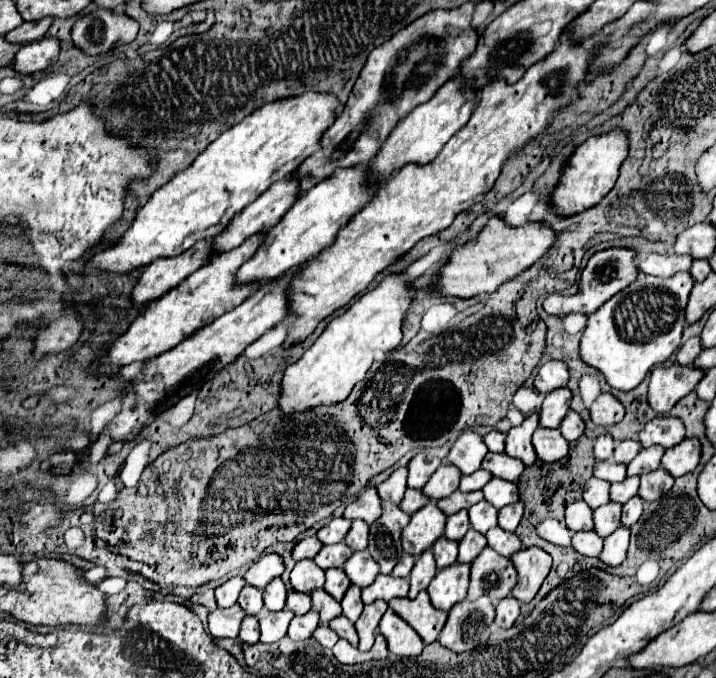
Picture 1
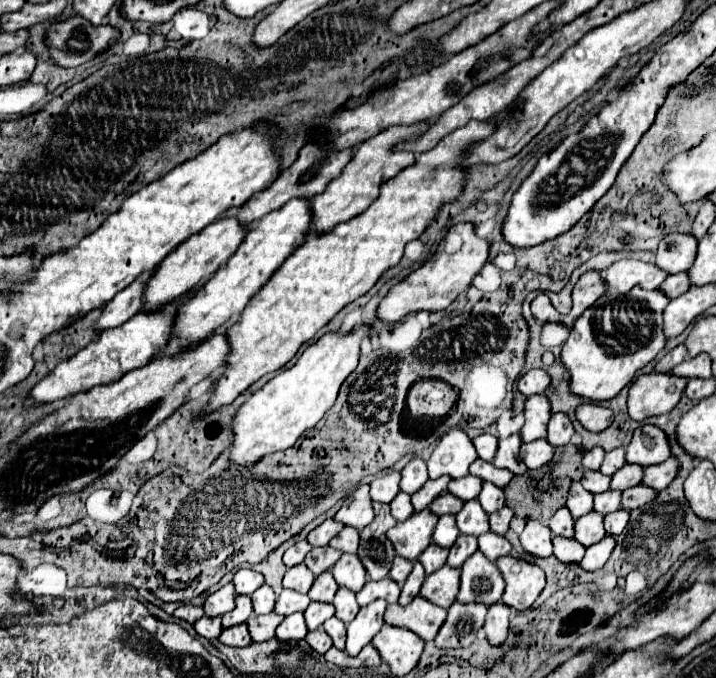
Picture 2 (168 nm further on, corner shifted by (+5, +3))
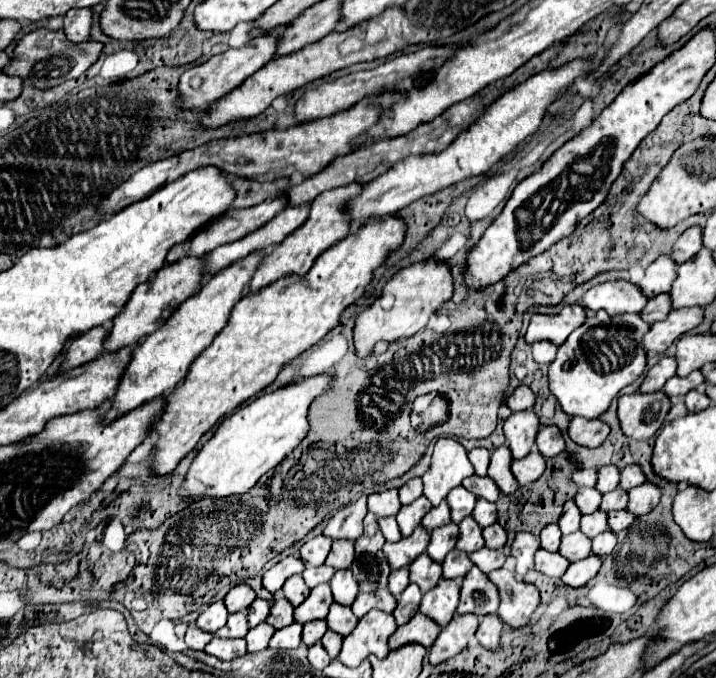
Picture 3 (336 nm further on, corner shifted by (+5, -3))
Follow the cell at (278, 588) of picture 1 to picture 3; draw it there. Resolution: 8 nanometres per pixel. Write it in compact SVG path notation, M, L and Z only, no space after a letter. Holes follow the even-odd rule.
M256 599L252 605L250 605L250 609L248 609L248 625L252 627L252 625L258 625L258 623L262 623L262 621L266 621L266 617L268 617L268 613L270 613L270 603L268 601L264 601L264 599Z

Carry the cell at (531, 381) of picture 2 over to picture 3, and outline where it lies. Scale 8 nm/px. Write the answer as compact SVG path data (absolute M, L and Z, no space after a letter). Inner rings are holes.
M520 385L516 387L504 401L512 413L518 413L518 411L526 411L526 409L532 409L534 407L534 393L526 387L526 385Z

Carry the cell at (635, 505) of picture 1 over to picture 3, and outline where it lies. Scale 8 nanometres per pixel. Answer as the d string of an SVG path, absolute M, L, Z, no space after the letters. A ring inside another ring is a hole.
M606 531L606 533L592 539L592 551L590 553L596 555L596 557L604 557L614 549L614 545L616 545L616 535Z

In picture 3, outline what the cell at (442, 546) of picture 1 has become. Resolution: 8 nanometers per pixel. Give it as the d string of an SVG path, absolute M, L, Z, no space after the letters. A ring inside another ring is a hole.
M424 553L410 565L410 583L416 583L422 593L430 591L438 585L442 577L442 565L436 561L430 561L430 557Z

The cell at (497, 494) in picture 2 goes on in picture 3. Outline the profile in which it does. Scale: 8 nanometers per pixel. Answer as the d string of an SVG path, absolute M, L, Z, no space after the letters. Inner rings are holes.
M476 501L476 507L472 511L472 519L484 529L496 521L496 505L490 501Z

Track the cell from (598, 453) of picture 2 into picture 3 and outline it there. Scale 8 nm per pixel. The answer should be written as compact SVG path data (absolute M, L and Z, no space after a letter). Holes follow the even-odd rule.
M578 469L572 475L572 479L578 487L594 487L596 485L596 475L598 475L596 469Z

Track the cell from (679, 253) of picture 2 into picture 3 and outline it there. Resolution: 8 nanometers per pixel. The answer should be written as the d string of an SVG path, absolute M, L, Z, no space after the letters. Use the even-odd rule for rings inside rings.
M664 255L660 259L656 259L648 269L646 269L646 275L644 279L640 281L640 291L646 299L652 299L660 293L668 293L670 291L670 285L676 277L676 269L678 265L672 261L670 255Z

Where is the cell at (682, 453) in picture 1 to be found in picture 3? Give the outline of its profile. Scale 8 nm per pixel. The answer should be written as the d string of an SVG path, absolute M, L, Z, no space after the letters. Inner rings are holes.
M644 483L640 487L630 489L626 511L636 517L642 517L642 515L650 513L658 505L658 501L660 501L660 489L652 483Z

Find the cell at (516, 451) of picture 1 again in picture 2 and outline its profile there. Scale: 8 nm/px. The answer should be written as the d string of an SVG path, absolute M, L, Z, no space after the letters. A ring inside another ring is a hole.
M512 433L510 437L500 439L500 447L492 463L510 469L514 475L522 475L526 471L526 463L522 463L520 459L520 443L522 443L520 433Z

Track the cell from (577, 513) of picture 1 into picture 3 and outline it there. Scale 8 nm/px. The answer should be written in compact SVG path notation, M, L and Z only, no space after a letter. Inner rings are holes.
M556 523L552 525L546 525L542 531L540 531L540 547L546 549L546 551L558 551L558 541L560 541L562 533L558 529Z

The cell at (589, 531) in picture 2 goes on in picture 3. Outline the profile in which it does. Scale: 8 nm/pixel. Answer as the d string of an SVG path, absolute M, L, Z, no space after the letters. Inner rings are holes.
M570 533L566 537L560 539L560 547L558 547L558 553L562 557L566 557L570 563L574 561L580 561L580 559L586 559L590 555L590 539L588 537L582 537L582 533Z

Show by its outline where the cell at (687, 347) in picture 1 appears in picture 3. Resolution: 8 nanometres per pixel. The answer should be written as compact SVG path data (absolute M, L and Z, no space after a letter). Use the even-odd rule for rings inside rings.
M662 357L644 377L642 385L640 385L640 393L656 393L664 387L664 383L668 379L672 379L676 375L676 361L674 357Z

